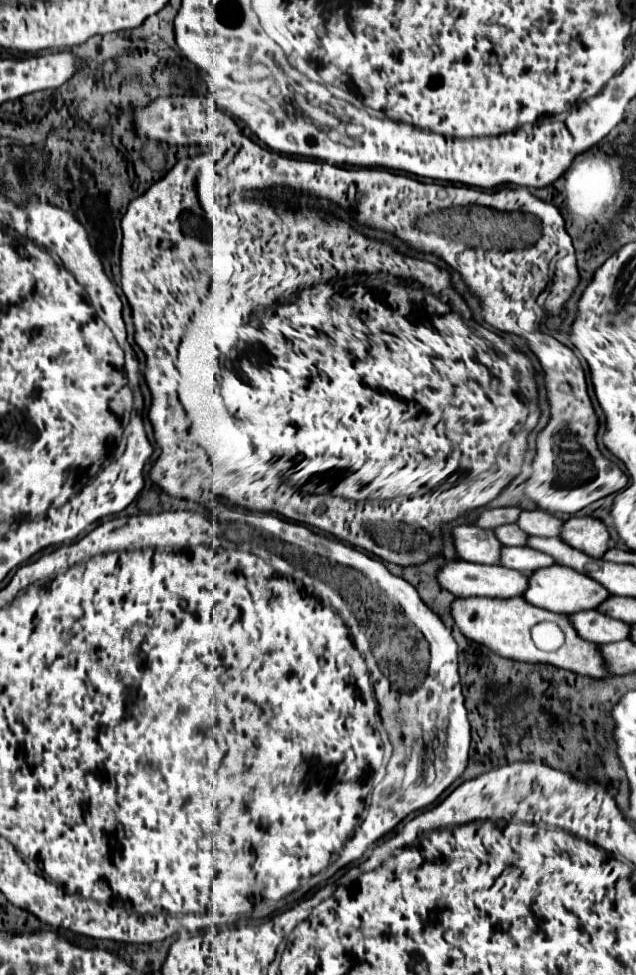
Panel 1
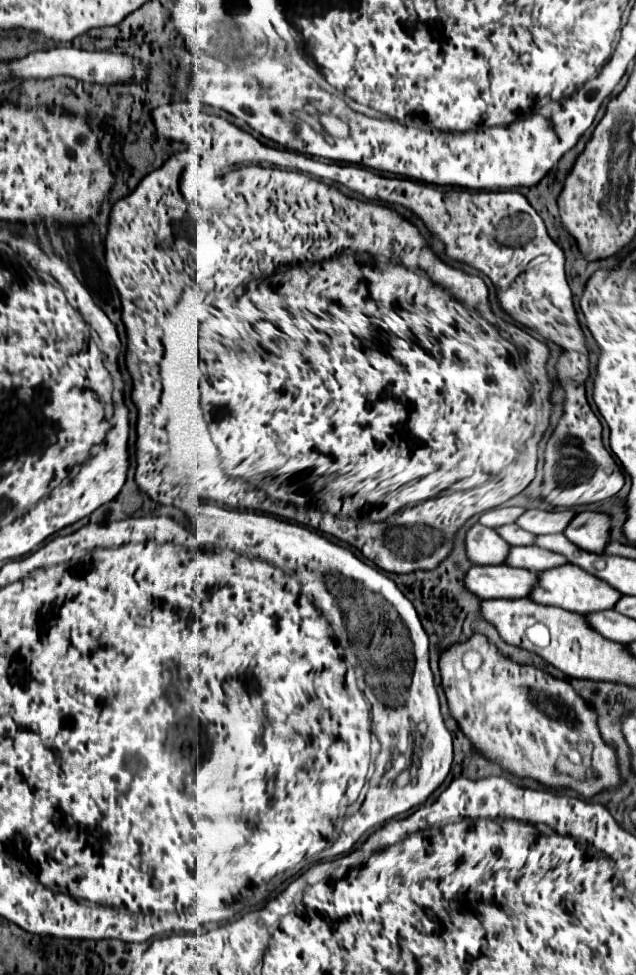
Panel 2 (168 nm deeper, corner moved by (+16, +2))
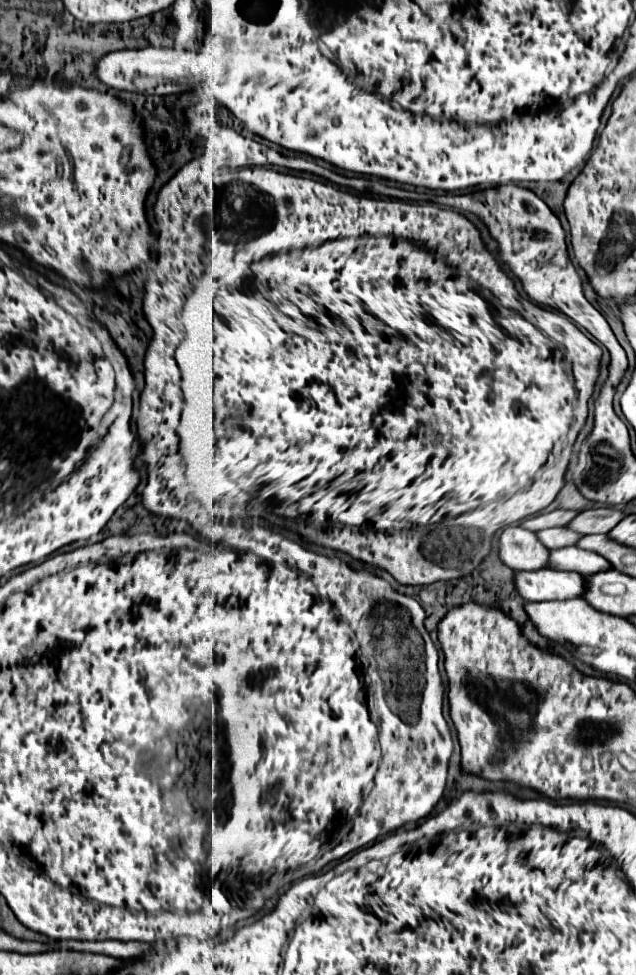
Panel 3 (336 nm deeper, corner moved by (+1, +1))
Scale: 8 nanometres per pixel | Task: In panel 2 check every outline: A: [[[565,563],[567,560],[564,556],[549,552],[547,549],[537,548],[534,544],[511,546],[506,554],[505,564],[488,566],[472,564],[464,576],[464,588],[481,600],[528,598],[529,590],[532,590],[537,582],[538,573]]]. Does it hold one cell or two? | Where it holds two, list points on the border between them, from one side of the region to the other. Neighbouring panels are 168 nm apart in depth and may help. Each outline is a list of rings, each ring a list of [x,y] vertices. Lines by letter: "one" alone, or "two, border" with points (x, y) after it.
A: two, border (505, 564), (527, 568), (537, 573)

